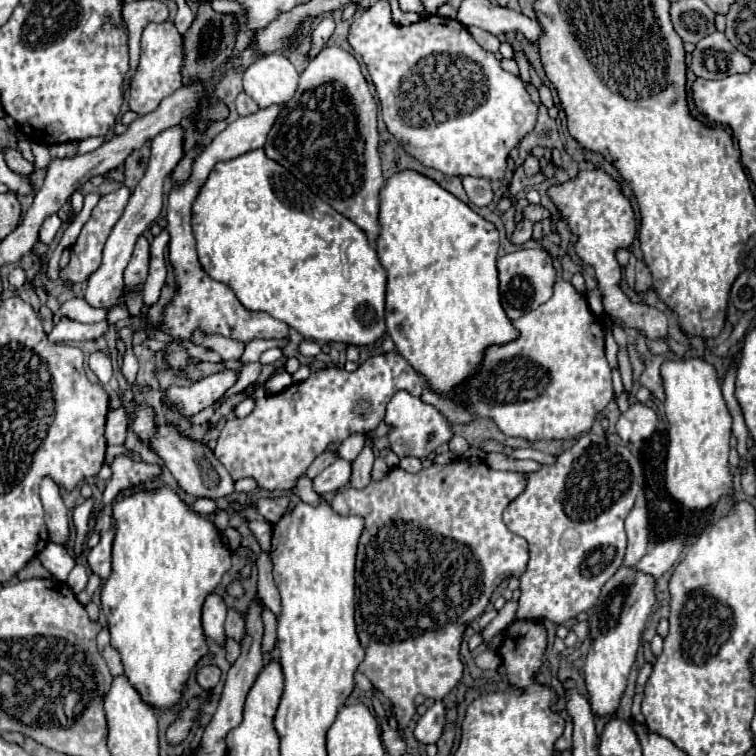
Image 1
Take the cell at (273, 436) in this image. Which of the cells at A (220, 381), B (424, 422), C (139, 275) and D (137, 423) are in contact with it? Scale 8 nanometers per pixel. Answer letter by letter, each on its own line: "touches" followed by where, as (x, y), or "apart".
A: apart
B: touches (394, 394)
C: apart
D: touches (222, 464)

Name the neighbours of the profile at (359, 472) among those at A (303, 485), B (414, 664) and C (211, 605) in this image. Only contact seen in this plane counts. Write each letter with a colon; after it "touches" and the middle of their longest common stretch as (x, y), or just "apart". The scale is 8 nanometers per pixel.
A: apart
B: touches (359, 488)
C: apart

